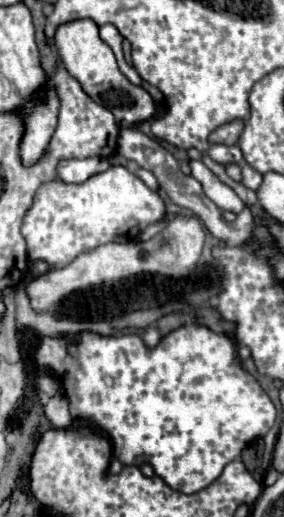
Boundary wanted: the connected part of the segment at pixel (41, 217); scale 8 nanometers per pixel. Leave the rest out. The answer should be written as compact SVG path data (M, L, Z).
M112 166L88 178L84 184L48 182L40 186L32 208L24 216L22 234L32 260L44 260L52 268L70 264L80 252L108 242L134 240L150 224L166 216L166 204L156 190L150 190L124 166Z

